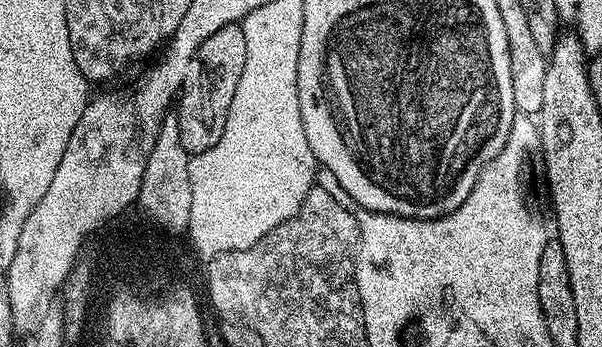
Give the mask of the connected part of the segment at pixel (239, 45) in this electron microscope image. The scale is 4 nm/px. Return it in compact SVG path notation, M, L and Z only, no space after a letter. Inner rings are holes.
M240 22L228 23L223 25L223 29L215 29L215 33L211 33L211 37L199 45L183 77L179 102L176 104L178 107L175 107L179 137L186 151L198 155L211 149L219 137L223 137L231 97L235 97L239 77L243 77L243 65L247 65L247 37L243 37Z

